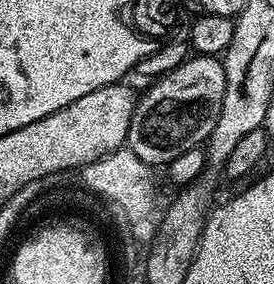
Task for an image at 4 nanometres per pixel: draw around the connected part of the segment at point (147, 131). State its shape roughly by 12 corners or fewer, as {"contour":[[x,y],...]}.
{"contour":[[191,56],[141,91],[126,137],[151,167],[202,146],[226,77]]}

